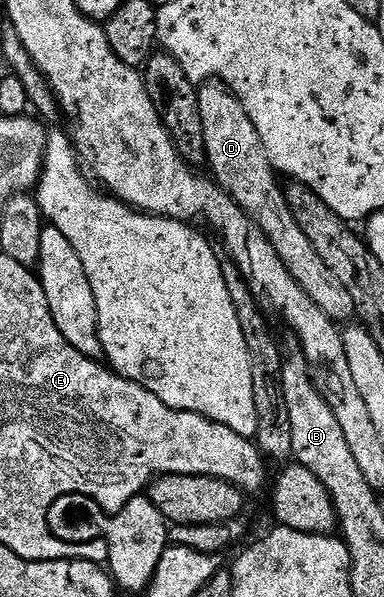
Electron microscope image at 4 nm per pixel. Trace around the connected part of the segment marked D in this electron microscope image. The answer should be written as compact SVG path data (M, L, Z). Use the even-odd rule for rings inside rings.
M209 79L198 84L199 108L201 109L201 129L205 137L207 150L206 166L211 167L210 174L242 211L259 226L261 233L277 249L277 257L285 261L285 269L293 275L293 281L309 293L313 305L321 309L329 318L336 321L352 318L355 315L355 302L349 297L349 289L341 285L340 279L333 274L321 261L317 249L309 242L309 237L301 230L301 225L293 218L293 213L287 204L287 192L280 176L271 166L265 153L265 145L261 137L257 137L257 129L253 129L253 121L249 121L249 113L220 79Z

